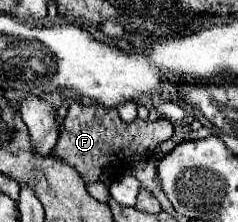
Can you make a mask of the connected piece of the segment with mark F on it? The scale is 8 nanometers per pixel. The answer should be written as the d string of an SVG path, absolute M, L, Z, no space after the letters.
M74 102L68 108L68 116L64 120L60 138L52 154L74 166L86 182L98 182L102 168L114 168L114 172L122 172L134 166L136 162L150 158L152 150L160 142L168 140L172 134L174 126L166 118L158 118L156 122L136 118L128 124L120 120L116 110L106 110L104 106L84 106Z

